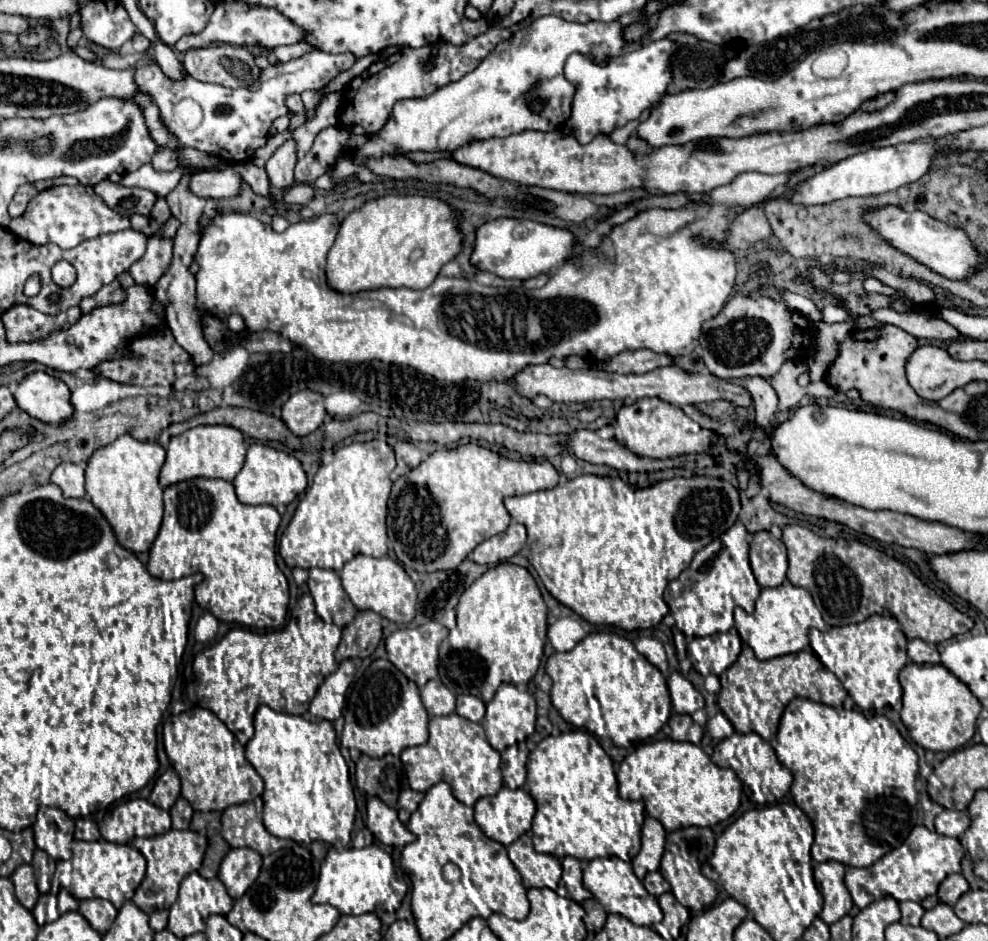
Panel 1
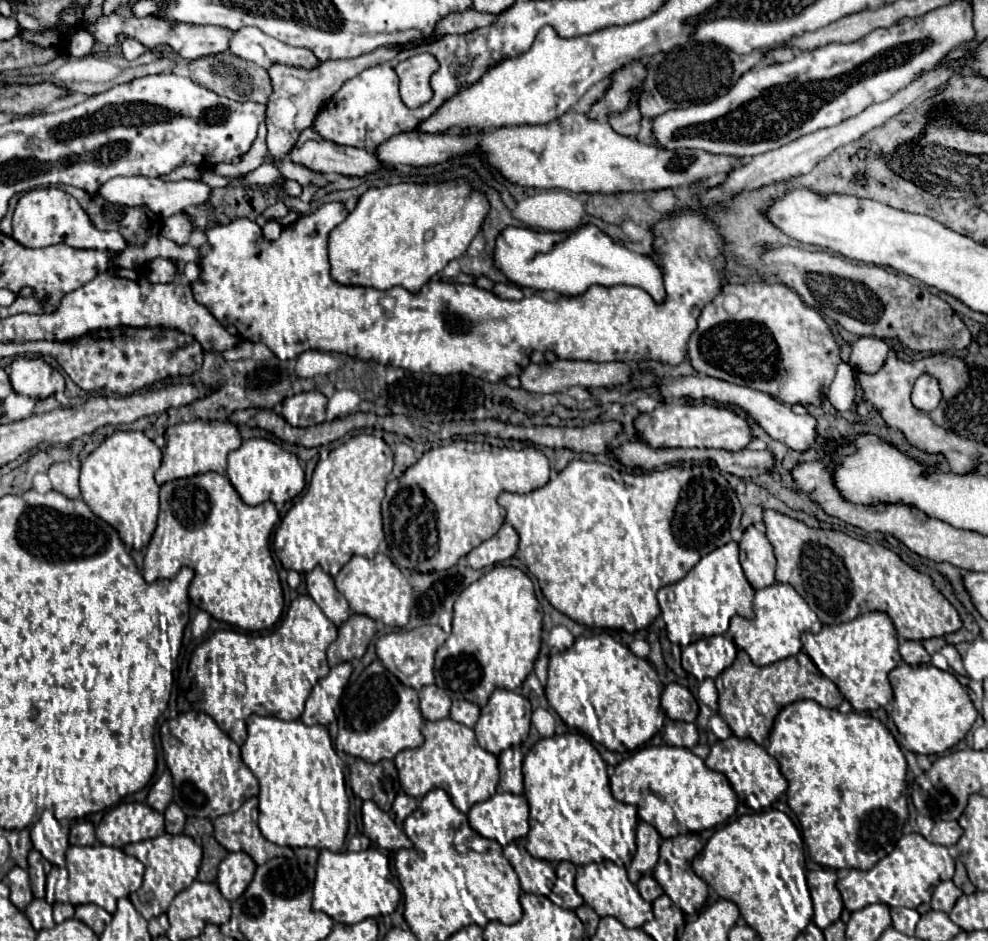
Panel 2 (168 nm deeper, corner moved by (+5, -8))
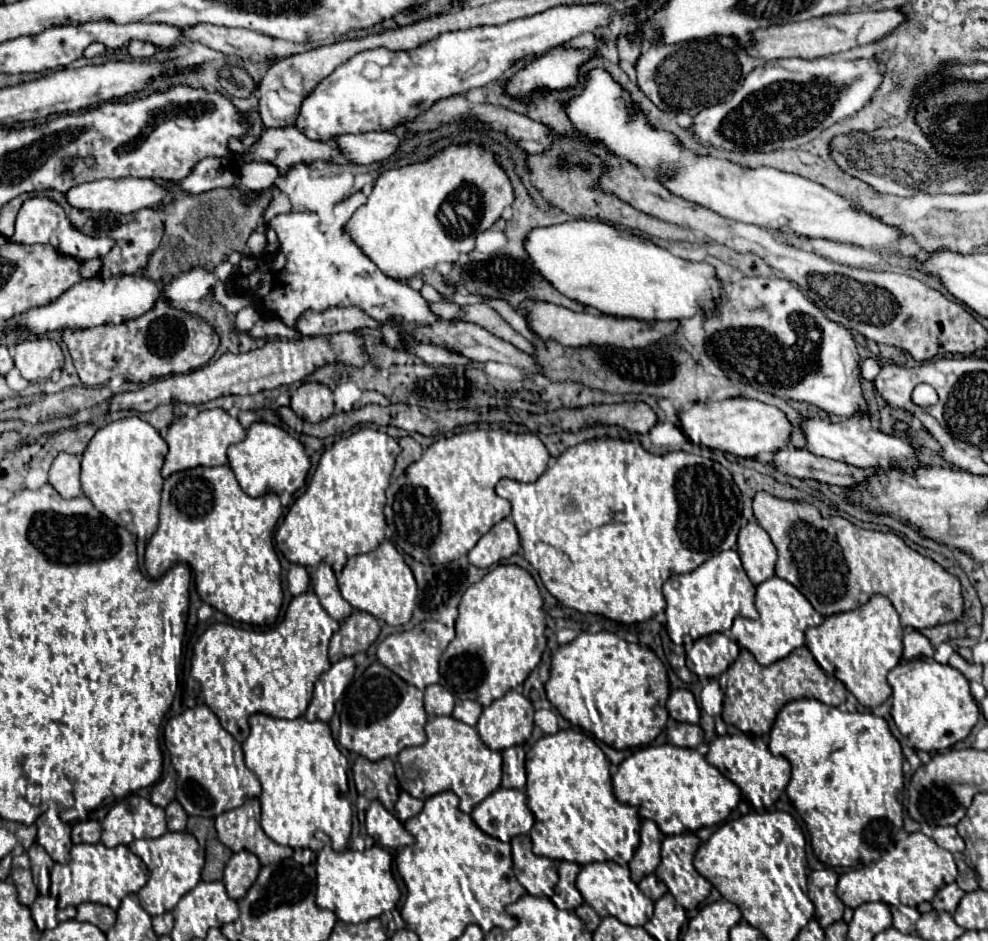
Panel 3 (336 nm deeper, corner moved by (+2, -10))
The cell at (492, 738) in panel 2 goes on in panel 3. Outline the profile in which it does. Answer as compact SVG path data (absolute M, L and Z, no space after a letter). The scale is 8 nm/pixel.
M515 690L483 708L476 724L483 744L491 750L505 750L525 742L533 730L533 704Z

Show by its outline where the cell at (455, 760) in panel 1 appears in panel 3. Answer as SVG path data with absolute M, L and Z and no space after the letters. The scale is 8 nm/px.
M433 716L433 718L429 718L429 722L425 726L425 732L427 732L427 742L425 744L401 750L397 760L395 760L395 772L397 772L397 780L399 780L401 788L405 792L409 792L411 796L419 798L419 800L427 800L429 796L451 790L459 796L461 810L465 814L469 814L479 802L483 802L491 792L495 792L495 788L500 787L501 752L489 750L483 742L479 744L477 730L469 724L465 724L465 722L457 722L453 716Z

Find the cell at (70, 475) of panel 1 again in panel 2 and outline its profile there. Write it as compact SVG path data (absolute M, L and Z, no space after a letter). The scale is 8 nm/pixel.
M56 462L48 470L48 478L52 482L52 488L60 494L64 494L70 500L80 498L78 488L78 466L70 462Z

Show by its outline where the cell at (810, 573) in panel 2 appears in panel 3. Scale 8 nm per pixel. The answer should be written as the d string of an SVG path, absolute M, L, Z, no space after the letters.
M767 492L755 494L753 512L779 552L775 574L791 582L821 616L853 610L873 594L887 596L901 618L901 626L915 630L953 622L963 614L957 576L909 548L893 532L857 530L841 516L821 516L813 504L775 498Z

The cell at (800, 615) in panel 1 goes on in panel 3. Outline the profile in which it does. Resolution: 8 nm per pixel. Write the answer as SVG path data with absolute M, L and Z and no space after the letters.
M769 578L757 586L757 598L755 606L759 610L759 620L749 618L737 618L731 628L731 636L735 636L735 642L741 648L747 648L755 660L761 666L769 666L785 656L789 656L795 648L805 644L805 630L809 626L819 626L823 622L823 616L815 612L811 602L789 582L783 578Z

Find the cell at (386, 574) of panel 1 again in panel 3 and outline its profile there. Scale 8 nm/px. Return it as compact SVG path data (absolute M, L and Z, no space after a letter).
M385 540L377 550L349 558L339 576L339 590L353 608L369 612L391 626L407 624L417 604L417 584L413 572L405 564L403 554L397 552L389 540Z

